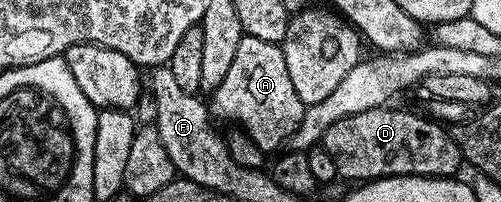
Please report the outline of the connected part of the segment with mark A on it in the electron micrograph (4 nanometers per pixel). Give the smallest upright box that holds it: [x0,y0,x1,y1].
[208,35,306,154]

